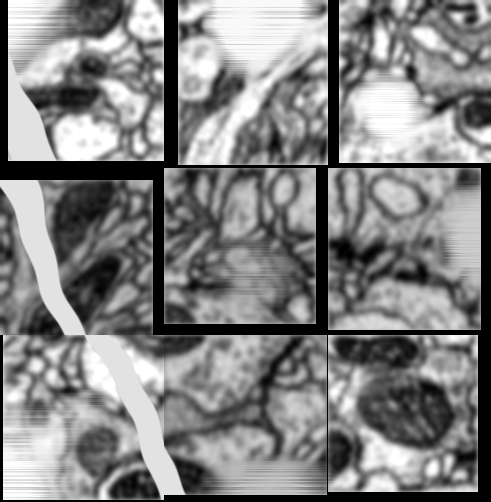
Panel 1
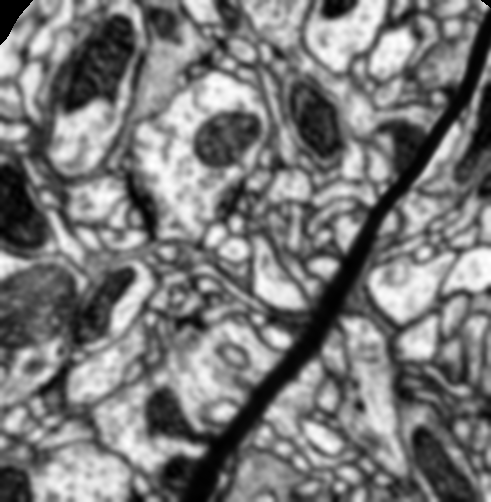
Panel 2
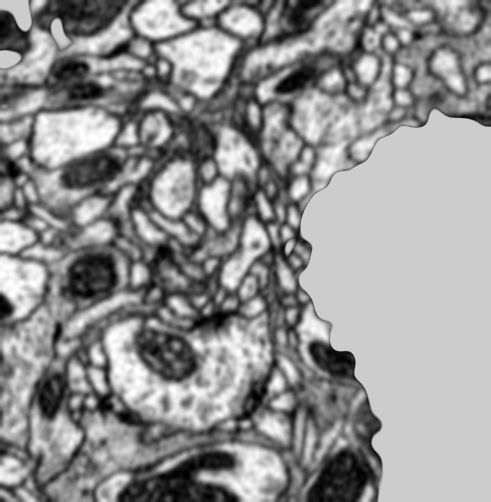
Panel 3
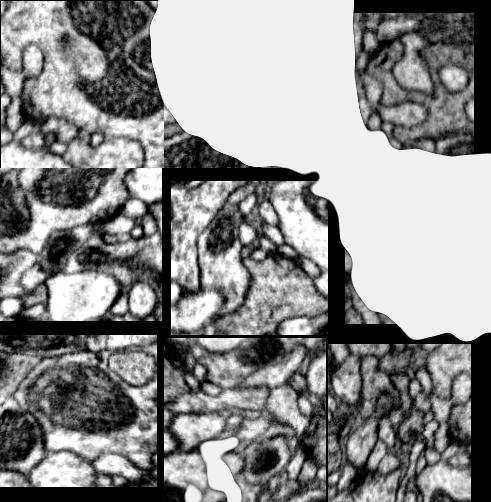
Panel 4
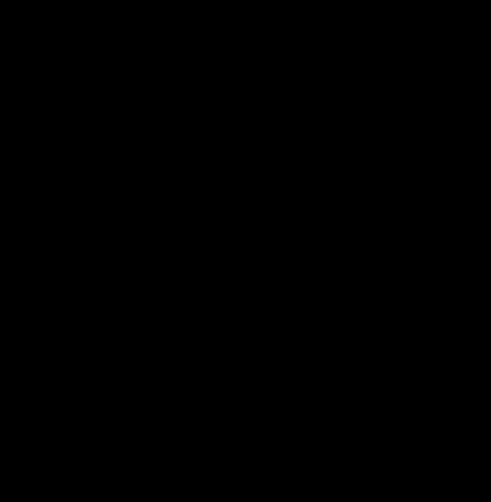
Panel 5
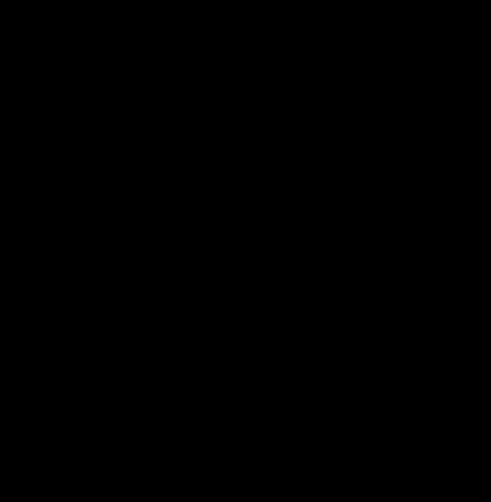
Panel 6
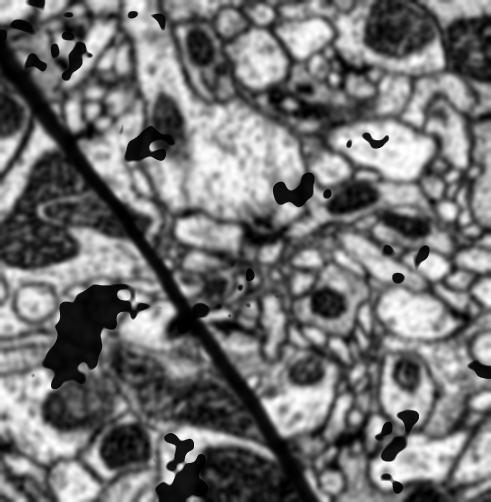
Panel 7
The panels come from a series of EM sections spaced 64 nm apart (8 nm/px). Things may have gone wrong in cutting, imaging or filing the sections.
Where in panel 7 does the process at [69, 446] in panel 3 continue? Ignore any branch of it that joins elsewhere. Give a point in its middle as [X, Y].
[406, 393]

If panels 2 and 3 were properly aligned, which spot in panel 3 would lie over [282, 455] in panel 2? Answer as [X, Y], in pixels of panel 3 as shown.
[401, 94]

